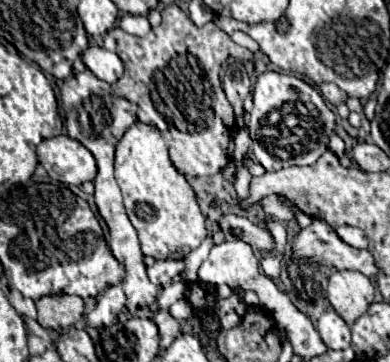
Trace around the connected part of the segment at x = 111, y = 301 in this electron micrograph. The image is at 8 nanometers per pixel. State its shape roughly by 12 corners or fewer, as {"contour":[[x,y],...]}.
{"contour":[[116,285],[84,315],[88,327],[108,327],[126,303]]}

